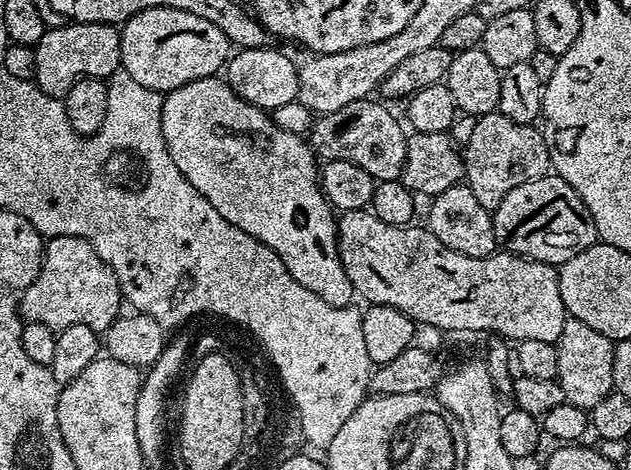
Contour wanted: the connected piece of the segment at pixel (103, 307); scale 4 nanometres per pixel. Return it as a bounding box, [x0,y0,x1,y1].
[19,236,123,332]

